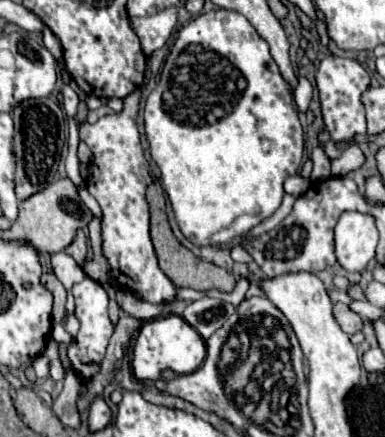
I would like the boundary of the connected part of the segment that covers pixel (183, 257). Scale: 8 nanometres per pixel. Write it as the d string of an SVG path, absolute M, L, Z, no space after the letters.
M152 183L148 189L146 189L146 199L150 203L150 233L152 233L152 243L154 243L154 249L156 249L156 255L158 255L158 263L160 263L160 269L172 279L172 283L176 287L192 287L196 291L208 291L208 289L220 289L220 291L232 291L234 289L234 275L224 269L224 267L218 267L214 263L208 263L208 261L202 261L200 257L196 257L194 253L190 253L172 233L170 225L168 225L168 219L166 219L166 213L164 213L164 191L160 187L160 183Z

